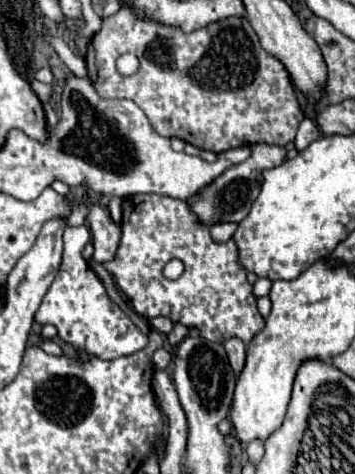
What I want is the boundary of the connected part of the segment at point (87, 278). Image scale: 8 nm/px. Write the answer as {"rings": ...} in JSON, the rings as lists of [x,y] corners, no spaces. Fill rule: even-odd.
{"rings":[[[66,227],[64,231],[64,257],[58,269],[54,283],[50,285],[46,299],[36,311],[38,323],[52,323],[58,327],[58,335],[62,341],[72,343],[76,349],[84,349],[100,359],[116,359],[124,355],[132,355],[138,349],[144,349],[148,337],[126,317],[126,313],[110,301],[102,281],[90,269],[90,265],[82,257],[84,245],[90,241],[90,229],[82,227]]]}

